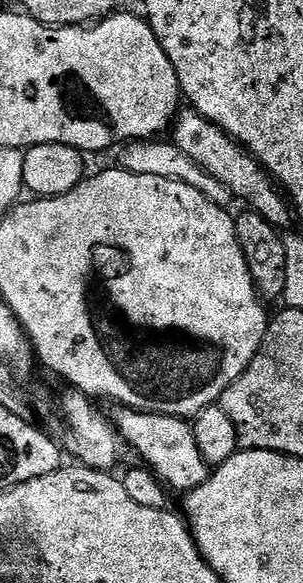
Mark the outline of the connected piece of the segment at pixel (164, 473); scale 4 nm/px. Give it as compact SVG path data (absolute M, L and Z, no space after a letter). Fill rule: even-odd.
M132 407L116 410L113 422L120 437L129 444L132 452L139 455L144 464L169 485L172 492L186 493L197 489L206 481L209 464L201 457L197 441L191 432L191 423L177 415L154 415L148 411L134 411ZM171 483L171 485L170 485Z

